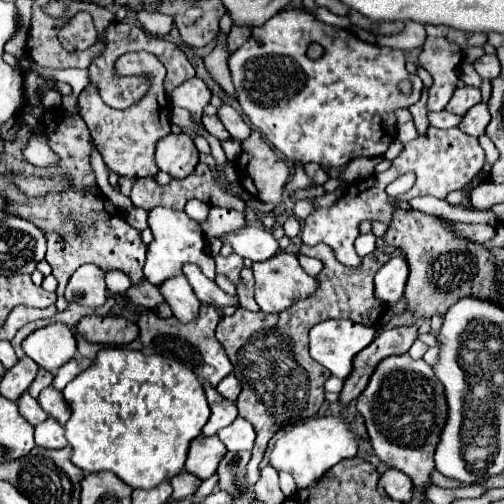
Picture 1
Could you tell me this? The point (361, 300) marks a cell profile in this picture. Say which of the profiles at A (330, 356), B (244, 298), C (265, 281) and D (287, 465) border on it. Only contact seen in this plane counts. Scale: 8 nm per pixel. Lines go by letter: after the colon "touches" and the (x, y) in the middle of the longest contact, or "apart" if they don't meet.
A: touches (322, 321)
B: touches (248, 309)
C: touches (293, 302)
D: touches (301, 419)

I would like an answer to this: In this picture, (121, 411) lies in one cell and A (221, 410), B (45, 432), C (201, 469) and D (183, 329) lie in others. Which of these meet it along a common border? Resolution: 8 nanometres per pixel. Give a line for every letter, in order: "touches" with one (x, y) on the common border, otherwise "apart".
A: touches (208, 406)
B: touches (64, 434)
C: touches (188, 449)
D: touches (179, 363)

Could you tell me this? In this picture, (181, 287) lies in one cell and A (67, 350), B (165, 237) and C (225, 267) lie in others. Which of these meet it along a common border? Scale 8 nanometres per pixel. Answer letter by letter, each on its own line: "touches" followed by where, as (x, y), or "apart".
A: apart
B: touches (169, 277)
C: apart

